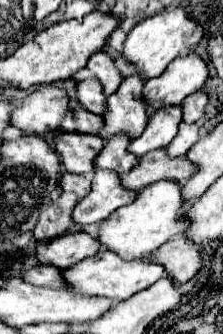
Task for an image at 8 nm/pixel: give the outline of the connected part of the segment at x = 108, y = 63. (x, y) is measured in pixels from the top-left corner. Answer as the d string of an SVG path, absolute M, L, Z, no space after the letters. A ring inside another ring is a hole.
M95 52L95 54L91 54L91 60L87 62L87 68L97 76L97 80L101 82L101 86L103 86L103 94L113 94L117 88L119 88L119 84L121 84L121 76L119 76L119 72L117 72L117 68L115 68L115 62L107 56L107 54L103 54L103 52Z

